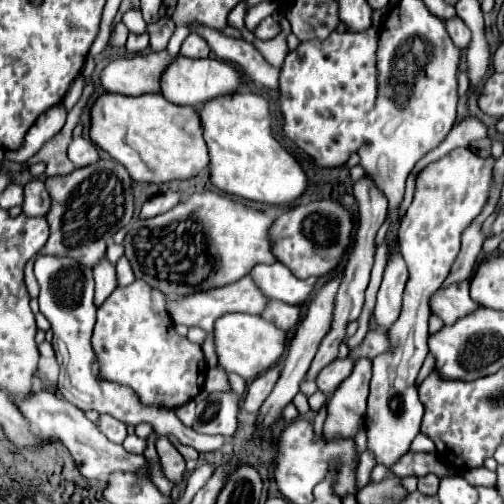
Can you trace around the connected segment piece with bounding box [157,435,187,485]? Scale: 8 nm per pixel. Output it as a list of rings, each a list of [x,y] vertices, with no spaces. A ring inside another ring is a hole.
[[[161,435],[157,439],[157,453],[161,457],[161,465],[163,465],[163,471],[165,471],[165,477],[173,483],[173,485],[179,485],[183,479],[185,479],[185,459],[183,455],[167,441],[165,435]]]

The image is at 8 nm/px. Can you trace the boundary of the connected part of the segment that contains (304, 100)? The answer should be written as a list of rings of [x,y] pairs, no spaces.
[[[367,29],[367,33],[331,33],[325,41],[301,41],[297,51],[289,51],[281,67],[281,113],[285,117],[285,135],[293,139],[299,149],[309,153],[319,167],[339,167],[343,165],[353,151],[367,141],[365,133],[359,129],[361,123],[369,117],[377,97],[375,81],[375,51],[377,51],[379,31]]]

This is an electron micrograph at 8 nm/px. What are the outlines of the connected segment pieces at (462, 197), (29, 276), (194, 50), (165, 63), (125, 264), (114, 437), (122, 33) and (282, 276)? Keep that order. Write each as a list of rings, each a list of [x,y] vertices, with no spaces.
[[[457,147],[445,157],[429,163],[417,175],[417,189],[413,203],[409,205],[401,227],[399,247],[409,269],[409,281],[405,285],[401,317],[391,327],[391,349],[373,359],[371,395],[367,403],[367,447],[375,453],[377,463],[391,467],[419,433],[423,405],[417,395],[417,375],[429,353],[427,349],[427,321],[431,315],[431,295],[445,281],[461,247],[463,231],[483,211],[491,191],[495,157],[479,157],[469,147]]]
[[[33,257],[33,259],[31,259],[27,265],[25,265],[25,283],[27,283],[29,295],[31,295],[31,297],[37,297],[37,293],[39,293],[39,287],[37,287],[37,281],[35,281],[33,261],[35,261],[35,257]]]
[[[191,33],[181,45],[181,55],[191,57],[191,59],[205,59],[211,55],[211,49],[207,41],[203,41],[203,37],[199,37],[197,33]]]
[[[167,49],[115,59],[103,69],[101,83],[109,93],[161,93],[161,75],[173,61],[175,57]]]
[[[125,255],[117,261],[117,279],[119,279],[119,285],[121,285],[121,287],[123,287],[123,285],[129,285],[129,283],[135,281],[133,269],[131,269],[131,265],[129,265],[129,261],[127,261]]]
[[[101,415],[99,429],[103,429],[107,439],[111,439],[113,443],[123,443],[123,439],[127,437],[127,425],[123,421],[113,419],[111,415]]]
[[[119,22],[112,31],[109,44],[113,47],[124,47],[128,36],[129,30],[123,22]]]
[[[283,263],[273,265],[255,265],[255,271],[251,273],[259,289],[267,293],[269,299],[279,299],[283,303],[291,305],[303,305],[311,299],[317,279],[297,279],[289,267]]]

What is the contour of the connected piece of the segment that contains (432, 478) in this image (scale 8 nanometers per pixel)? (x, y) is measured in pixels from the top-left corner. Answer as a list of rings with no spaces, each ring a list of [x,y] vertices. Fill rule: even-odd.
[[[427,473],[419,479],[419,491],[425,493],[425,495],[435,495],[437,489],[439,489],[439,477],[435,473]]]

